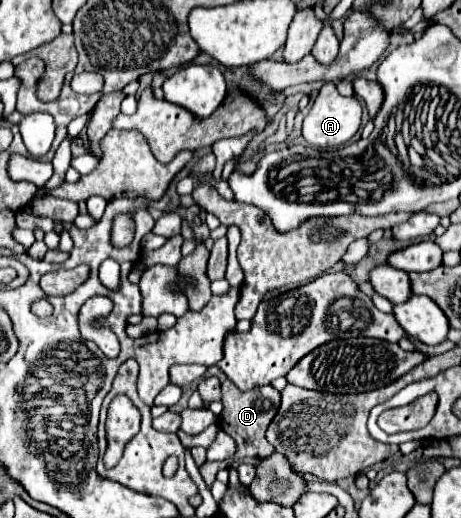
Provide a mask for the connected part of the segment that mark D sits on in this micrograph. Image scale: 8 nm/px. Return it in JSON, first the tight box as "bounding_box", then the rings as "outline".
{"bounding_box":[200,381,280,489],"outline":[[[224,381],[222,383],[222,405],[224,405],[224,411],[220,415],[220,429],[224,429],[228,435],[234,437],[236,445],[238,445],[238,451],[232,459],[226,459],[226,461],[216,461],[216,463],[210,463],[206,461],[202,467],[200,467],[200,475],[206,483],[206,487],[210,489],[212,483],[216,481],[216,473],[218,469],[222,467],[232,467],[232,463],[237,460],[246,459],[246,457],[266,457],[270,453],[274,453],[274,447],[266,441],[266,429],[268,425],[272,423],[272,419],[276,417],[278,409],[280,409],[280,391],[276,391],[272,385],[264,385],[264,387],[256,387],[256,389],[250,389],[250,391],[240,391],[232,381]]]}

